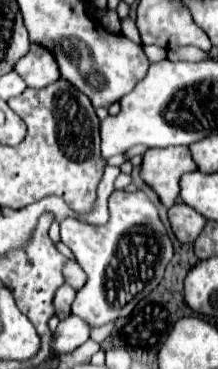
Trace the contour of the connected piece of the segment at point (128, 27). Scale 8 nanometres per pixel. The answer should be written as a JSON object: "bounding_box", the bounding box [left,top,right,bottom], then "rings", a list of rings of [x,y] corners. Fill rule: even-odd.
{"bounding_box":[122,19,142,45],"rings":[[[126,19],[126,21],[122,21],[122,33],[130,39],[130,41],[134,41],[136,45],[142,45],[142,39],[140,39],[140,33],[138,33],[138,29],[136,29],[136,23],[132,21],[132,19]]]}

